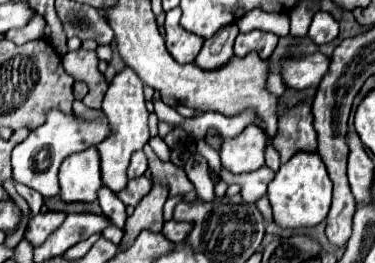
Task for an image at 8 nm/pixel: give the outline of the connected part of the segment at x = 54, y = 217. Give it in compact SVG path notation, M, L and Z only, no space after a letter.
M45 212L45 214L37 214L31 218L29 226L25 228L25 238L33 244L33 246L39 246L47 240L47 236L51 232L55 232L61 222L65 220L65 214L61 212Z

